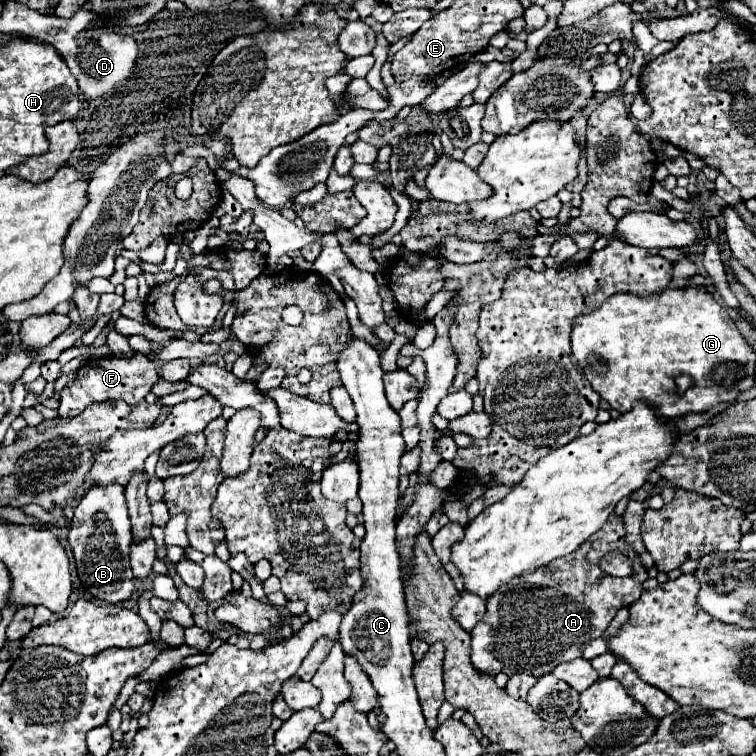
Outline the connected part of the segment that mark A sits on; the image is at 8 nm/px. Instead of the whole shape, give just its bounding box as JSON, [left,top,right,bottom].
[472,517,648,675]

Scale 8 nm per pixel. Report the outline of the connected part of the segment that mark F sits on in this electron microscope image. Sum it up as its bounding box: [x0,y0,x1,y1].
[58,353,158,419]

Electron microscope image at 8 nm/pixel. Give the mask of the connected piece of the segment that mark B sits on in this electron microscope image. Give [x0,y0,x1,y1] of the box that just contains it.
[68,485,136,603]

